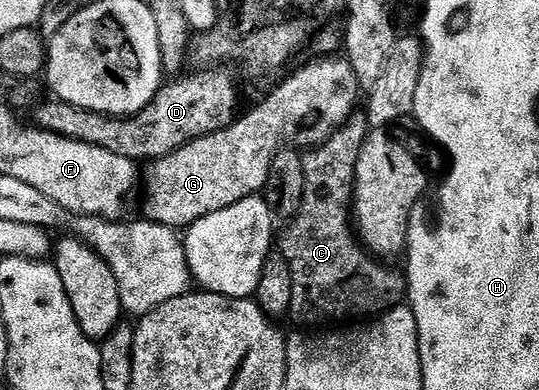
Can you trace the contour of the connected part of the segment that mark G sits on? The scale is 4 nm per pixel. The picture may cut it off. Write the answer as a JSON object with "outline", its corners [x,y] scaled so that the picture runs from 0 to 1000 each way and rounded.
{"outline":[[[629,146],[629,151],[594,151],[588,162],[571,162],[566,167],[558,182],[549,182],[542,195],[536,197],[529,213],[519,213],[482,267],[477,269],[469,285],[460,285],[443,297],[436,310],[430,313],[419,331],[410,336],[399,336],[388,346],[378,346],[371,356],[354,356],[345,372],[332,377],[323,392],[315,392],[308,403],[299,408],[280,410],[273,421],[275,441],[265,441],[263,449],[263,479],[267,469],[267,551],[265,559],[276,572],[291,572],[302,582],[315,582],[321,587],[345,587],[360,567],[367,567],[375,556],[382,556],[390,546],[404,546],[404,536],[419,536],[427,526],[434,526],[442,515],[449,515],[456,505],[473,500],[477,495],[488,492],[497,477],[497,446],[501,444],[501,423],[505,421],[506,403],[516,395],[521,385],[527,346],[549,346],[557,336],[557,323],[571,305],[571,356],[579,372],[599,372],[609,364],[618,336],[635,326],[640,310],[655,292],[657,277],[653,272],[660,264],[660,251],[670,251],[672,236],[666,223],[664,200],[659,197],[657,177],[646,162],[644,151],[638,146]]]}

